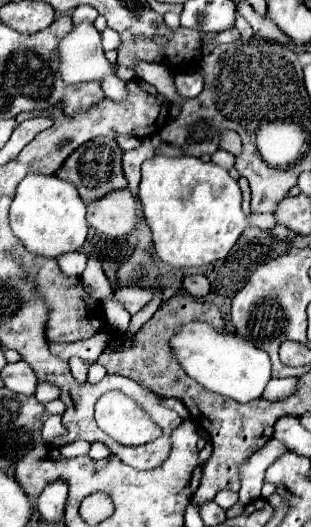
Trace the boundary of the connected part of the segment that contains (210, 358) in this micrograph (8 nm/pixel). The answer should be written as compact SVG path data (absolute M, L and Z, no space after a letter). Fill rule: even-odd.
M190 322L182 326L170 344L176 360L190 378L198 380L204 388L222 396L230 396L238 402L260 398L270 380L270 360L264 350L256 348L248 340L238 338L236 334L220 334L206 322Z

